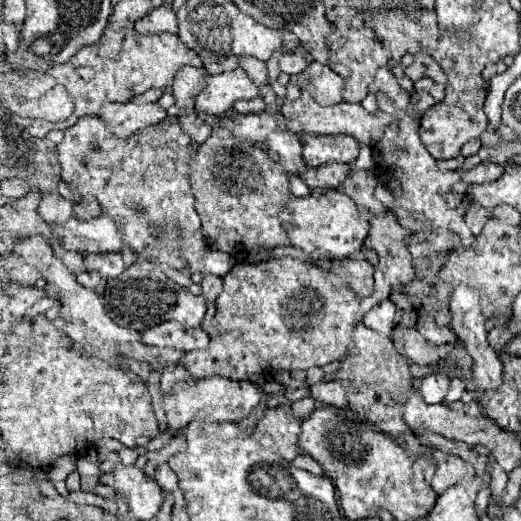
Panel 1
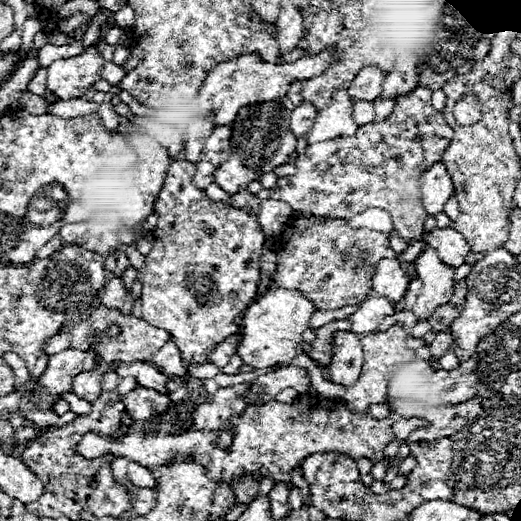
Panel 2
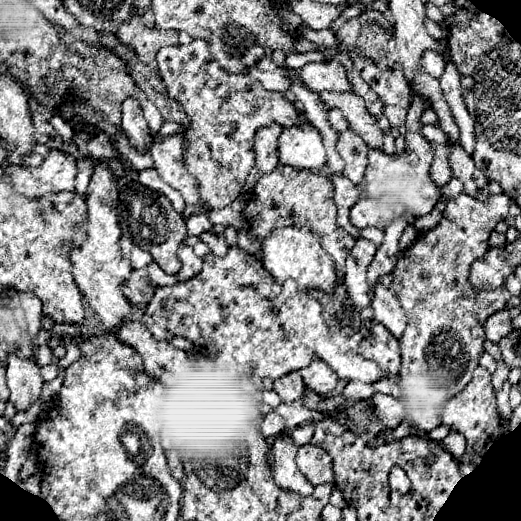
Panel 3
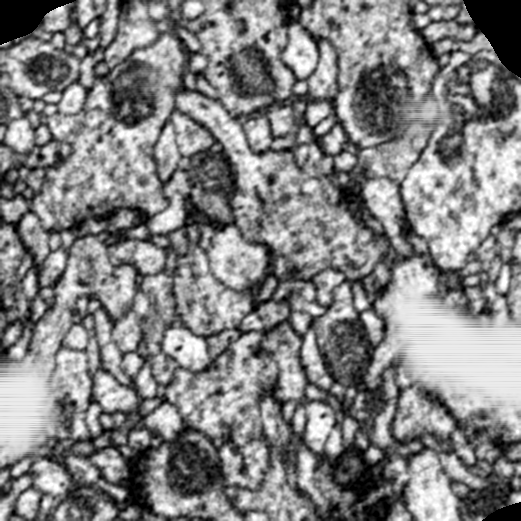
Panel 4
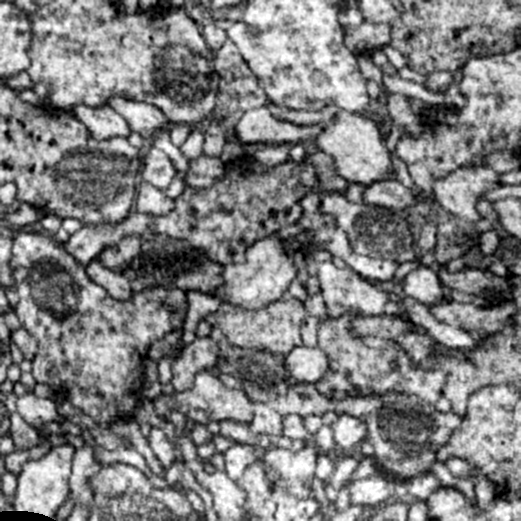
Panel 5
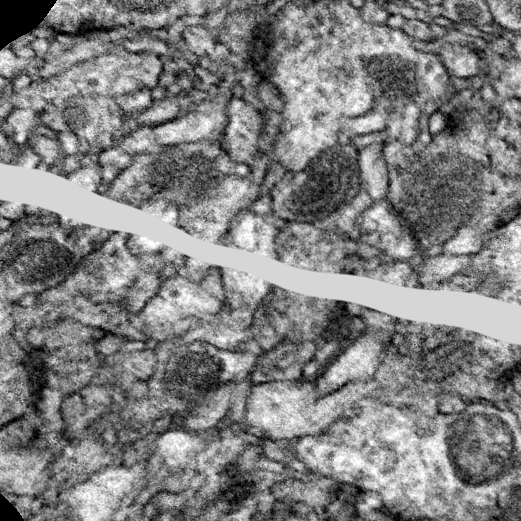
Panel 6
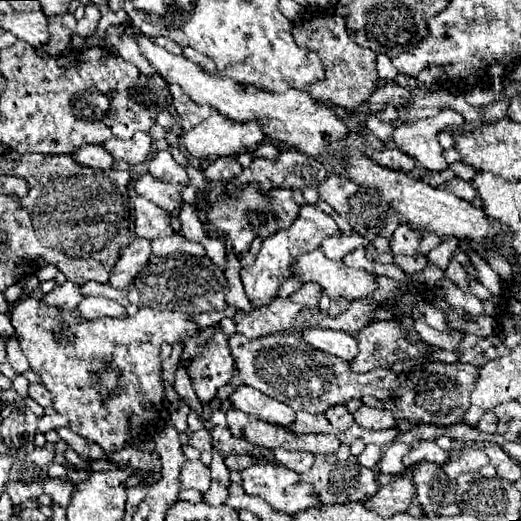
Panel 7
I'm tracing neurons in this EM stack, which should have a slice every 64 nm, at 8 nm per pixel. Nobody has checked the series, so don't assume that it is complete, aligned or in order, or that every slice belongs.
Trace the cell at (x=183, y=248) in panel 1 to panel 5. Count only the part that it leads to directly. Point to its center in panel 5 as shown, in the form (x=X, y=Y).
(x=363, y=365)

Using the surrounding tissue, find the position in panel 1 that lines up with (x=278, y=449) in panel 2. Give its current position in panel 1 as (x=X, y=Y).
(x=435, y=188)

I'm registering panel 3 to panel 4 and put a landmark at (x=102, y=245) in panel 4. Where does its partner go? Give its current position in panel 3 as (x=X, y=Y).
(x=411, y=207)

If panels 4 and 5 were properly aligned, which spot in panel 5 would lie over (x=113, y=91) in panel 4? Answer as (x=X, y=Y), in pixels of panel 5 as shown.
(x=40, y=303)

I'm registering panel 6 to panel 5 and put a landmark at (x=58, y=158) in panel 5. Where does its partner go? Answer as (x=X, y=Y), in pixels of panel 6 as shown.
(x=477, y=184)

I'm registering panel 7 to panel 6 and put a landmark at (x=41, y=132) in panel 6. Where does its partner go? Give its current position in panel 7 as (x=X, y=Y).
(x=384, y=479)

